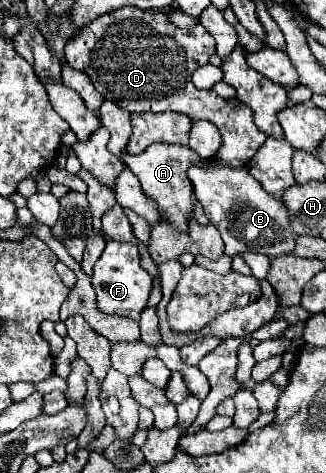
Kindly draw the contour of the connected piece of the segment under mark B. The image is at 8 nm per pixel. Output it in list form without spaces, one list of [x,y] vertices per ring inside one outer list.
[[[211,159],[211,167],[207,169],[191,167],[189,179],[205,215],[219,229],[225,251],[259,251],[267,257],[277,257],[295,249],[295,233],[291,231],[287,207],[283,207],[281,199],[269,195],[247,169],[219,167],[215,159]]]

